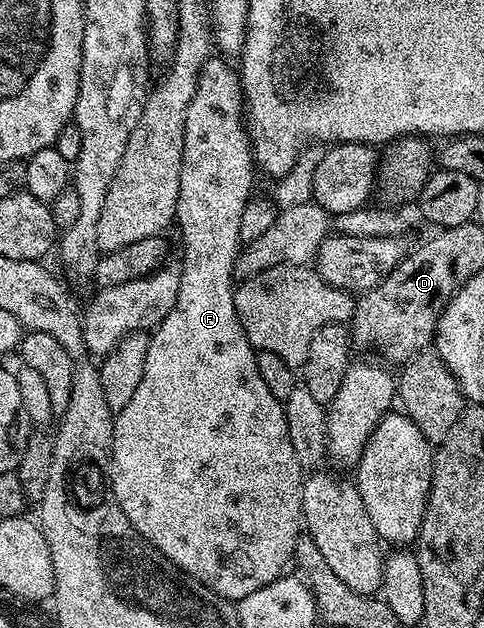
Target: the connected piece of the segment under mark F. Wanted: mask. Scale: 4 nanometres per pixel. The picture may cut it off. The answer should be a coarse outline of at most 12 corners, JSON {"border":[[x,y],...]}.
{"border":[[215,55],[185,111],[174,307],[114,414],[125,519],[237,603],[305,471],[233,266],[257,166]]}

